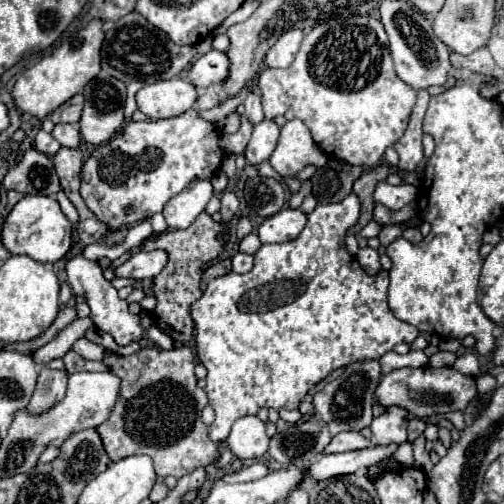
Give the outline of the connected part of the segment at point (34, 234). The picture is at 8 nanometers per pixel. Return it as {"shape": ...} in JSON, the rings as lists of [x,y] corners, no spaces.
{"shape":[[[25,195],[5,217],[1,241],[11,255],[27,255],[39,263],[55,263],[71,247],[71,223],[53,197]]]}

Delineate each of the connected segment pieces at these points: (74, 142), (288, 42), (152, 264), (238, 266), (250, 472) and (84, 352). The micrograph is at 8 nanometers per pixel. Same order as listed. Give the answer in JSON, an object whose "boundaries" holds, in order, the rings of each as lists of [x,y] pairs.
{"boundaries":[[[[55,125],[53,133],[51,133],[63,147],[79,147],[81,137],[79,137],[79,129],[75,125]]],[[[291,29],[291,31],[283,33],[279,37],[279,41],[269,49],[269,53],[265,57],[265,63],[269,67],[287,67],[287,65],[291,65],[291,61],[295,59],[295,55],[299,51],[301,39],[303,39],[301,29]]],[[[155,249],[155,251],[137,251],[127,263],[115,269],[117,277],[133,277],[133,279],[149,279],[161,273],[161,269],[167,265],[169,255],[167,251]]],[[[237,253],[233,257],[233,271],[235,273],[247,273],[253,269],[253,255],[247,253]]],[[[253,463],[253,465],[248,467],[243,467],[241,471],[237,473],[229,473],[225,475],[223,479],[227,483],[243,483],[243,481],[255,481],[255,479],[261,479],[268,474],[268,467],[261,463]]],[[[81,337],[81,339],[75,341],[73,351],[79,353],[83,359],[91,359],[91,361],[101,361],[107,353],[111,353],[111,351],[107,351],[105,347],[97,345],[97,343],[93,343],[93,341],[85,339],[85,337]]]]}

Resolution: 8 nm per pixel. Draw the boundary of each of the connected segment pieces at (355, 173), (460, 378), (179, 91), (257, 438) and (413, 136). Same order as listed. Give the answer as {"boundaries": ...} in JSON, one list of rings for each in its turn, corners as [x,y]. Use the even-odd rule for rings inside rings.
{"boundaries":[[[[329,159],[327,165],[317,169],[311,177],[313,197],[319,203],[339,203],[343,201],[353,187],[353,181],[359,177],[363,169],[357,165],[341,163],[337,159]]],[[[403,367],[395,369],[387,375],[381,377],[377,389],[375,389],[375,399],[381,407],[401,407],[407,413],[411,413],[417,419],[425,419],[437,413],[451,413],[451,411],[463,411],[471,399],[475,399],[475,377],[463,375],[453,367]]],[[[175,77],[145,85],[137,91],[137,109],[151,119],[169,119],[193,107],[197,89],[187,79]]],[[[247,415],[235,421],[229,437],[227,447],[239,459],[259,459],[267,453],[269,437],[265,433],[265,423],[257,415]]],[[[425,89],[419,91],[417,95],[417,103],[411,111],[411,119],[409,119],[409,127],[405,129],[403,137],[393,145],[395,151],[399,153],[399,169],[401,171],[415,171],[415,167],[423,161],[423,145],[421,145],[421,123],[423,123],[423,115],[427,111],[427,103],[429,103],[429,93]]]]}

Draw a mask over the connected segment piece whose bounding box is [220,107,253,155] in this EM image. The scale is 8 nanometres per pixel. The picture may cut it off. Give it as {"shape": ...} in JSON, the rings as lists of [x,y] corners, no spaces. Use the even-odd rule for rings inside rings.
{"shape":[[[239,107],[237,113],[241,115],[241,127],[239,127],[239,131],[233,134],[221,134],[220,137],[221,147],[227,153],[231,153],[231,155],[243,155],[243,151],[245,151],[249,139],[251,139],[251,129],[253,129],[251,121],[243,113],[243,107]]]}

